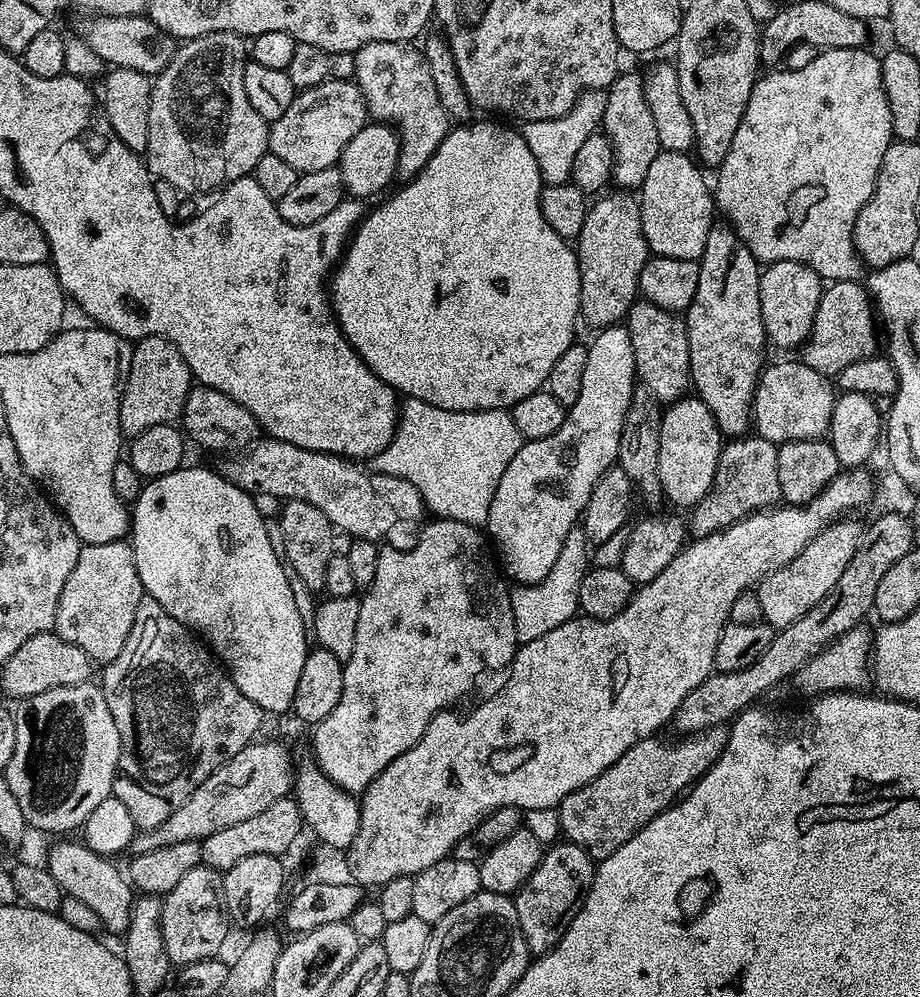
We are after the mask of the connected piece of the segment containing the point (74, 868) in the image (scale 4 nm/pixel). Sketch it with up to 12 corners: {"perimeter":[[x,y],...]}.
{"perimeter":[[60,838],[46,867],[112,932],[128,930],[134,889],[79,839]]}

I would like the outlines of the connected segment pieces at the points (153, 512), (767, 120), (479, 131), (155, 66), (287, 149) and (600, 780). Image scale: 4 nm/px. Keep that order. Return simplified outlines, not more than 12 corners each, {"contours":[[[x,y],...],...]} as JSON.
{"contours":[[[208,468],[131,505],[138,578],[287,713],[310,651],[252,493]],[[880,56],[761,75],[714,204],[761,265],[859,281]],[[464,122],[330,276],[401,397],[510,410],[580,263],[517,129]],[[147,15],[97,16],[79,39],[112,68],[159,76],[178,44]],[[351,79],[301,91],[268,151],[298,174],[335,168],[369,120]],[[728,724],[630,746],[562,798],[563,839],[605,860],[708,771]]]}

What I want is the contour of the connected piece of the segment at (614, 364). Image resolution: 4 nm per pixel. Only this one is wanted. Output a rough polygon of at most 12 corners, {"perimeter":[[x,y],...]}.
{"perimeter":[[627,327],[587,345],[578,402],[521,443],[486,532],[517,585],[550,574],[618,461]]}

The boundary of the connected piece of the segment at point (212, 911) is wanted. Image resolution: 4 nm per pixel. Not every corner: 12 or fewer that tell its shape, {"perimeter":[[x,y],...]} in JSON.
{"perimeter":[[216,869],[188,871],[162,900],[173,965],[219,957],[230,921]]}

